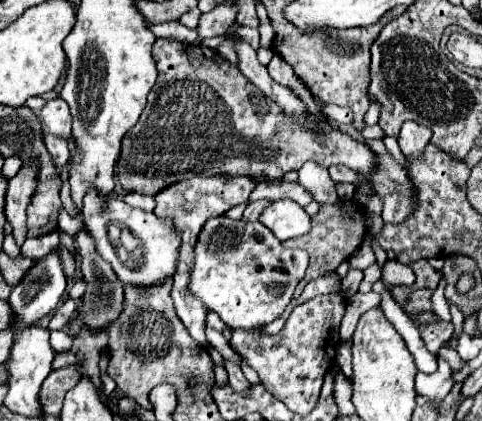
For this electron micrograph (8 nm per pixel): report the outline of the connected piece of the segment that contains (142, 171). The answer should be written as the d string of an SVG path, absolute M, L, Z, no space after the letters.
M157 38L155 44L153 44L153 58L157 62L157 70L159 70L159 76L157 76L157 82L153 86L153 90L149 92L149 98L147 98L147 106L139 118L139 122L125 134L123 138L123 148L121 148L121 158L119 158L119 184L127 190L127 192L139 192L139 194L145 194L145 196L155 196L157 192L165 190L167 186L173 186L181 180L189 180L193 176L249 176L249 178L267 178L267 180L281 180L287 172L291 170L299 170L307 160L313 160L325 168L329 168L331 164L343 164L343 166L349 166L353 170L357 170L363 178L365 178L365 186L361 188L359 194L355 194L355 200L359 204L365 204L367 198L373 194L373 186L369 182L369 172L373 170L373 154L369 152L369 148L363 144L363 142L357 142L353 140L351 136L343 134L341 130L337 130L337 126L333 126L331 122L327 120L321 120L319 116L313 116L317 118L317 122L321 122L321 126L325 126L325 130L329 130L329 134L313 134L313 130L305 130L303 126L297 126L297 122L293 122L293 118L289 118L285 114L285 110L281 110L271 98L265 98L265 94L261 94L261 90L257 90L257 86L253 86L239 70L237 66L229 64L225 58L221 58L221 54L217 50L211 50L207 46L201 46L201 44L183 44L175 38Z

